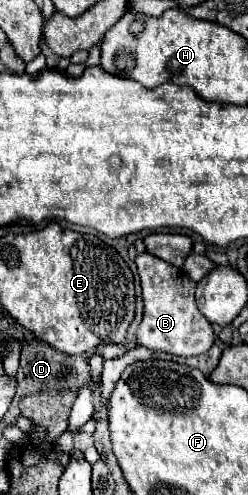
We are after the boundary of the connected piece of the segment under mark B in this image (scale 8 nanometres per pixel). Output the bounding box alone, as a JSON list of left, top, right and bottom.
[136,252,214,356]

